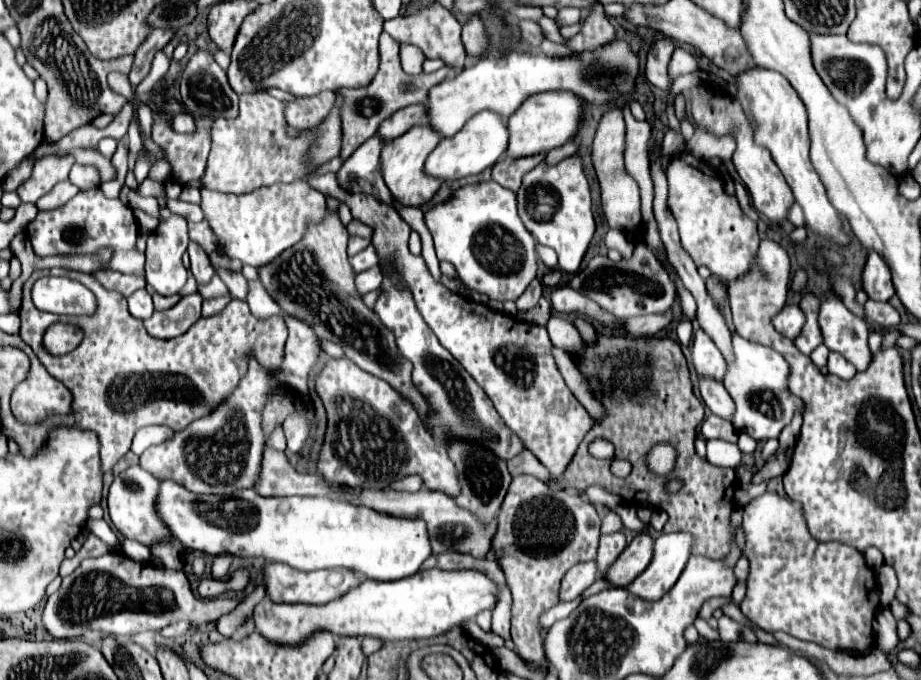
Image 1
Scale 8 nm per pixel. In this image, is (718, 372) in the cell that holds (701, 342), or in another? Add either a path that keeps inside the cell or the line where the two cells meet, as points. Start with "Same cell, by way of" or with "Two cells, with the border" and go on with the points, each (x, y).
Same cell, by way of (719, 371)

